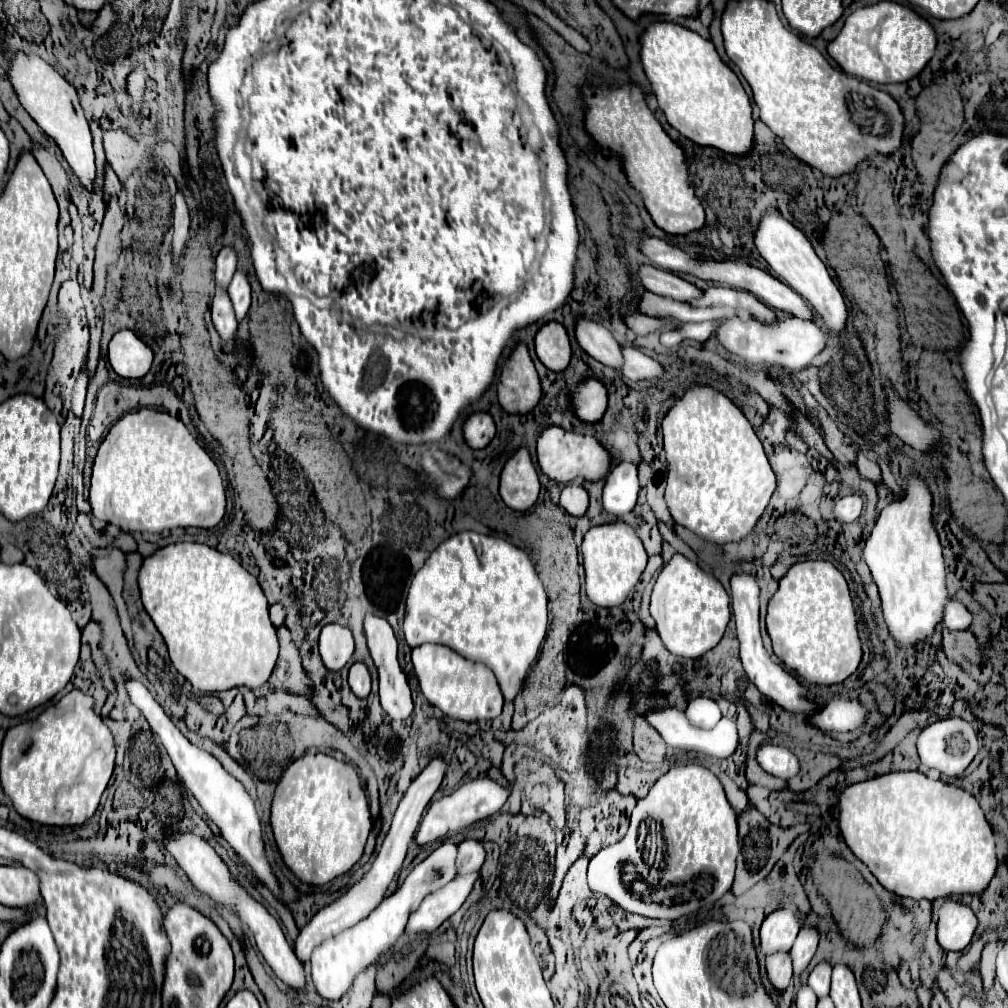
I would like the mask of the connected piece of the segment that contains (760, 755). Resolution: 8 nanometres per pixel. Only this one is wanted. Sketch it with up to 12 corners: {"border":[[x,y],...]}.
{"border":[[761,744],[757,764],[787,780],[799,772],[795,754],[783,746]]}

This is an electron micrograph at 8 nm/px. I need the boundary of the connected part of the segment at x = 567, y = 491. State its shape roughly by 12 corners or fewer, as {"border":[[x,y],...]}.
{"border":[[579,484],[561,490],[559,506],[571,516],[583,516],[589,494]]}

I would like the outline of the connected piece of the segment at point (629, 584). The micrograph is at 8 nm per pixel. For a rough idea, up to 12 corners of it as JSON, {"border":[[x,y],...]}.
{"border":[[625,522],[583,538],[587,596],[619,606],[647,564]]}

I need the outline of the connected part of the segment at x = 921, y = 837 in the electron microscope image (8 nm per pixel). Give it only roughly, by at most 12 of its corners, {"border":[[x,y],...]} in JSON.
{"border":[[921,772],[847,786],[839,830],[901,898],[979,894],[995,836]]}

